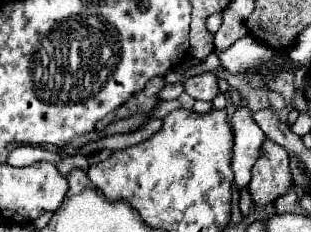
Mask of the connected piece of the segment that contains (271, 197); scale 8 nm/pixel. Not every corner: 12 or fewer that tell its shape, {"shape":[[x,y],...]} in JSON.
{"shape":[[265,141],[249,183],[257,207],[291,187],[289,157]]}

